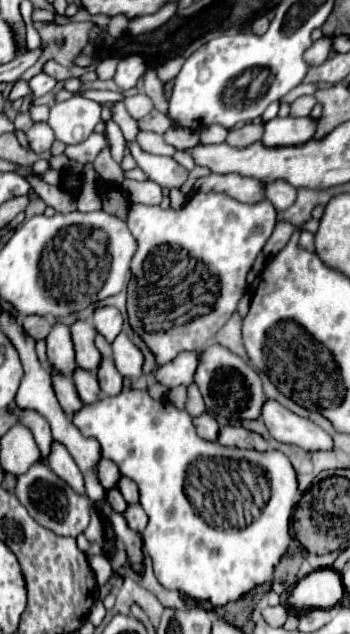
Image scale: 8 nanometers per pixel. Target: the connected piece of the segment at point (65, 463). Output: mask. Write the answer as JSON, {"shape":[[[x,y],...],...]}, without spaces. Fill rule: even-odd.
{"shape":[[[53,441],[51,443],[51,451],[49,451],[49,457],[47,457],[47,463],[49,467],[61,477],[65,479],[65,483],[69,483],[75,491],[85,491],[85,485],[83,485],[83,473],[79,471],[77,463],[73,461],[73,457],[69,455],[69,451],[65,449],[65,445]]]}

